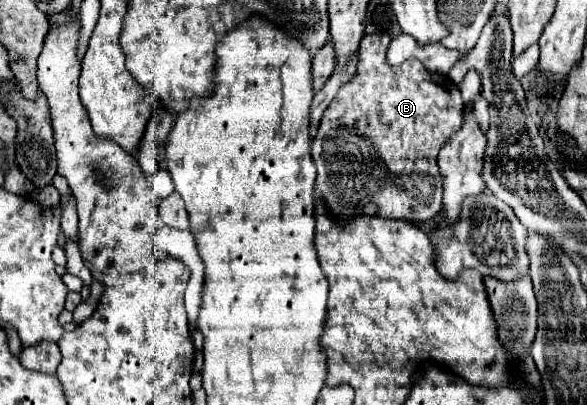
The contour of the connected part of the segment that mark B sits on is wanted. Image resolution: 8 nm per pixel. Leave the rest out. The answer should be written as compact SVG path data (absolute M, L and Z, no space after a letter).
M365 35L361 39L357 77L325 109L317 135L313 137L311 155L317 165L315 191L327 201L327 207L339 221L349 221L355 215L381 215L425 223L441 211L443 181L437 167L437 153L451 133L459 129L465 103L449 75L427 71L419 59L407 59L397 67L389 65L389 43L389 35Z

